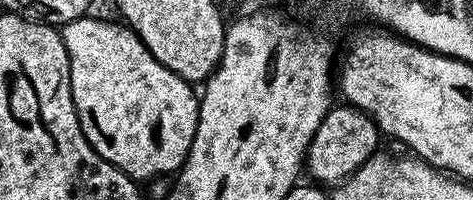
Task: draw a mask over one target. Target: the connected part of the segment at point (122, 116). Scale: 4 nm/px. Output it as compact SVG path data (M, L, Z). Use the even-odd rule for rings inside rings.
M84 17L62 24L61 34L69 53L73 105L89 145L105 161L121 169L136 181L155 179L158 175L178 172L193 145L199 120L200 96L173 69L165 69L153 53L122 22L106 23L103 19Z

